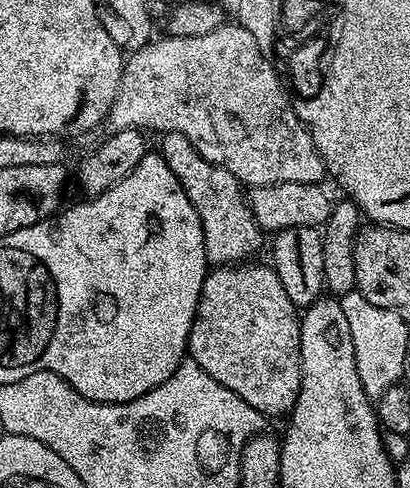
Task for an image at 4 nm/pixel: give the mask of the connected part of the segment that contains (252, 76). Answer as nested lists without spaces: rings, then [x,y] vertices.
[[[224,25],[212,33],[204,33],[204,37],[166,35],[161,38],[155,38],[153,41],[145,43],[139,51],[131,51],[125,56],[122,76],[120,77],[120,89],[116,93],[116,101],[112,101],[112,109],[105,121],[105,126],[110,127],[111,132],[123,131],[124,129],[141,129],[146,133],[149,133],[149,131],[184,133],[184,137],[188,137],[188,141],[192,141],[192,145],[198,150],[200,157],[204,157],[208,162],[214,163],[218,167],[228,169],[228,173],[232,173],[237,177],[239,183],[250,189],[278,187],[281,183],[299,183],[300,185],[312,183],[318,185],[323,182],[322,178],[327,178],[326,162],[320,157],[320,153],[310,136],[310,130],[303,125],[300,117],[295,113],[291,96],[286,96],[286,93],[288,94],[287,88],[282,88],[282,81],[284,85],[283,76],[282,79],[278,76],[277,69],[270,64],[271,56],[262,51],[260,45],[256,45],[256,41],[253,39],[252,33],[248,33],[248,29],[237,25]]]

